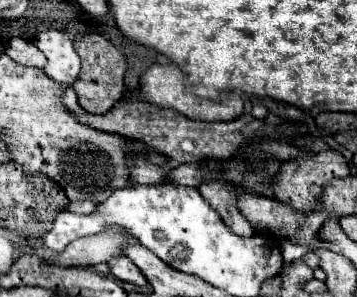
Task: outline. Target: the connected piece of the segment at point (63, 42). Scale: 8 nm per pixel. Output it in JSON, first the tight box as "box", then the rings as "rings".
{"box":[36,21,93,85],"rings":[[[70,21],[64,31],[44,31],[36,37],[36,47],[48,57],[46,75],[54,81],[72,85],[80,73],[80,57],[74,51],[74,38],[93,31],[87,23]]]}

